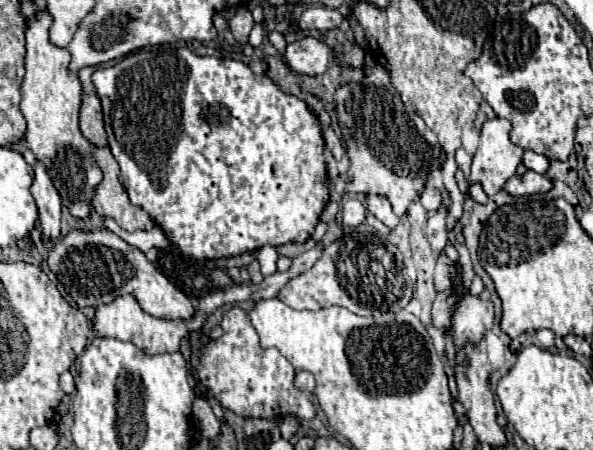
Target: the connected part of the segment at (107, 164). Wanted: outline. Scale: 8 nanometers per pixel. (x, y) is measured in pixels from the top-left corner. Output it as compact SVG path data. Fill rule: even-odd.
M107 146L102 149L94 149L94 159L104 173L102 183L94 189L94 197L92 197L94 211L98 215L112 217L128 233L138 231L138 229L152 229L154 223L150 219L150 215L142 207L132 205L130 199L126 197L126 191L118 179L120 169L118 169L118 163L112 157L110 149Z

